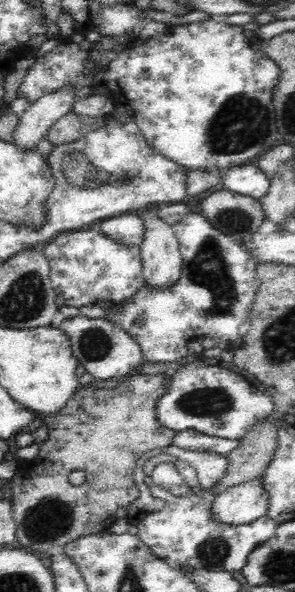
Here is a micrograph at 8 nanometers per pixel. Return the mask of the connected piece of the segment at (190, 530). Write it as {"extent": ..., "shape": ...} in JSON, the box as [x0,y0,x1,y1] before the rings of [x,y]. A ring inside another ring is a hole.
{"extent":[135,453,279,572],"shape":[[[163,453],[149,459],[144,466],[144,480],[150,492],[155,497],[163,499],[165,505],[159,511],[147,512],[141,519],[135,521],[138,536],[155,555],[167,559],[184,572],[197,571],[197,569],[219,572],[241,571],[247,565],[249,555],[261,543],[271,539],[279,527],[279,524],[267,514],[248,524],[227,524],[215,520],[211,516],[211,509],[217,491],[201,487],[194,469],[173,455]],[[161,461],[172,464],[181,471],[188,485],[188,492],[185,495],[173,495],[152,482],[152,470]]]}

